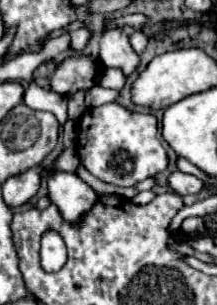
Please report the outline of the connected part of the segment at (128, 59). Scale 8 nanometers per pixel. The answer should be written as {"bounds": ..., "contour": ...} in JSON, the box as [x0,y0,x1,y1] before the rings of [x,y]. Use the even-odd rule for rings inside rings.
{"bounds":[99,19,139,75],"contour":[[[107,19],[103,23],[105,29],[101,31],[101,41],[99,41],[99,61],[103,63],[103,67],[119,67],[123,69],[125,75],[129,75],[135,71],[139,55],[129,45],[125,31],[119,27],[109,29],[109,25],[111,21]]]}

